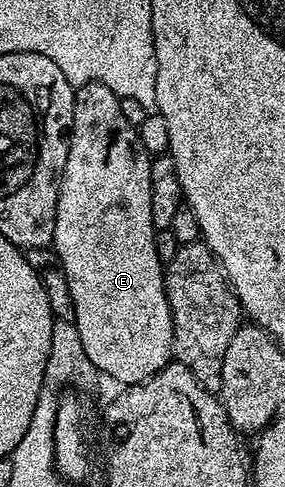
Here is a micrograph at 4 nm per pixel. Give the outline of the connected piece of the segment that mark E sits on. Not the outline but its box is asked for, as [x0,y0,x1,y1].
[52,83,173,385]

